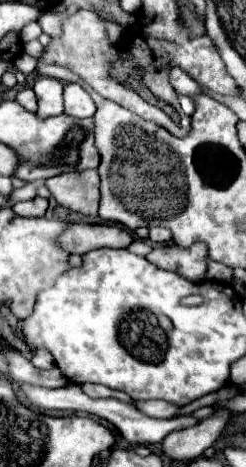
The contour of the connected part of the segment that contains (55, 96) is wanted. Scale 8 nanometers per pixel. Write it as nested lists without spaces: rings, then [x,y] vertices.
[[[38,76],[34,82],[34,92],[38,94],[38,116],[46,118],[46,116],[54,116],[54,114],[62,114],[64,112],[64,82],[56,80],[56,78],[48,78],[48,76]]]

